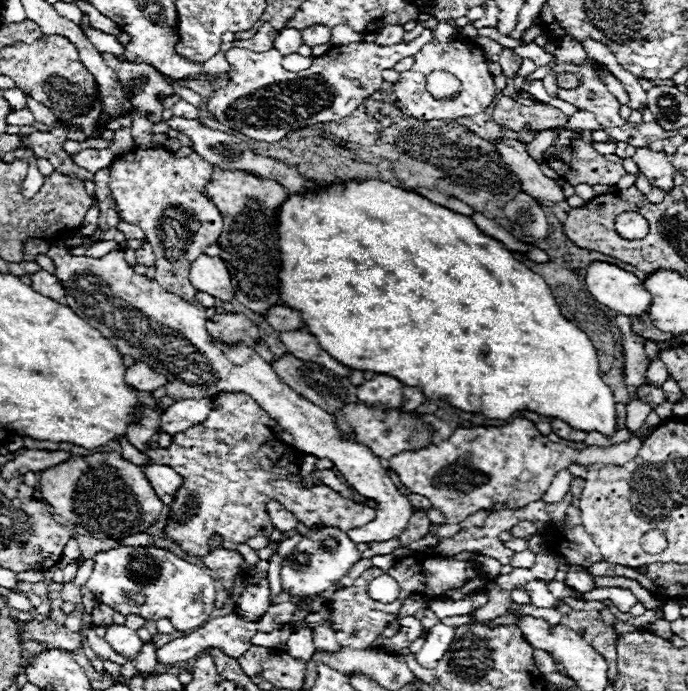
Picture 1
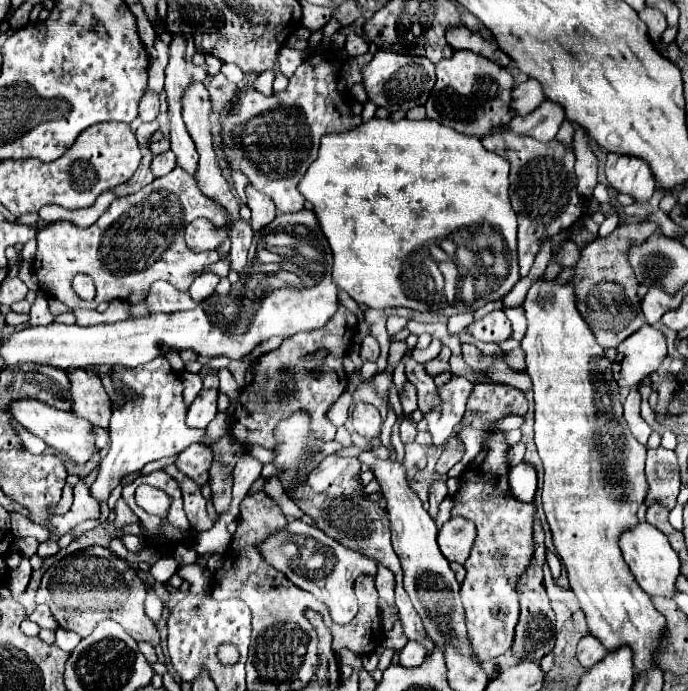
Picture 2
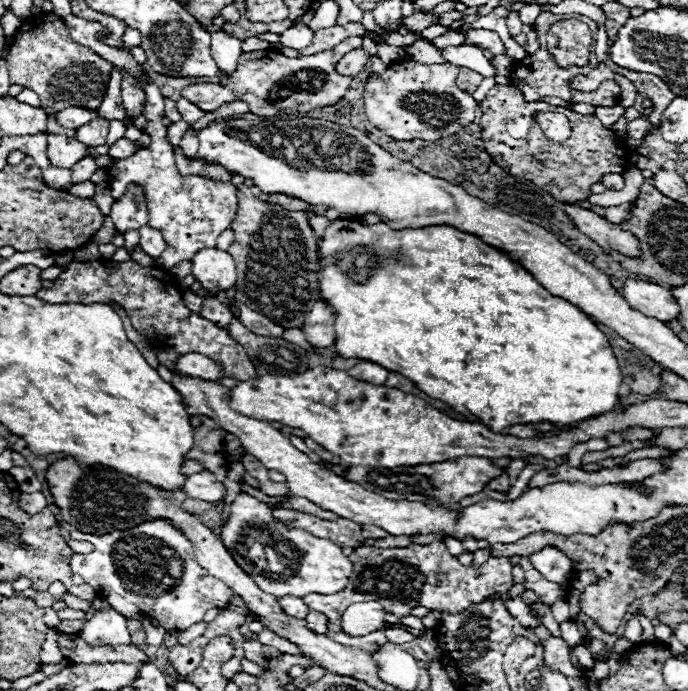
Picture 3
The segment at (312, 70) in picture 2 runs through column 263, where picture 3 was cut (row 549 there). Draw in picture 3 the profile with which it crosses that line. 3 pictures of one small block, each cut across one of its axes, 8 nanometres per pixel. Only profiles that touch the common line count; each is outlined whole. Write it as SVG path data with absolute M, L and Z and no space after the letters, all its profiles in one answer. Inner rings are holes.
M152 520L152 522L142 522L130 530L114 530L110 534L104 536L94 536L94 534L82 534L72 530L70 536L74 540L86 540L94 546L94 552L82 556L82 554L74 554L72 558L72 570L74 574L80 574L84 578L86 584L90 584L98 596L106 598L110 592L116 592L124 598L128 598L128 602L136 604L142 612L146 612L150 618L158 620L168 632L184 632L190 626L194 626L196 622L200 622L204 618L204 614L214 608L214 606L226 606L232 590L216 576L208 574L208 570L204 570L194 556L192 544L170 524L166 524L164 520Z

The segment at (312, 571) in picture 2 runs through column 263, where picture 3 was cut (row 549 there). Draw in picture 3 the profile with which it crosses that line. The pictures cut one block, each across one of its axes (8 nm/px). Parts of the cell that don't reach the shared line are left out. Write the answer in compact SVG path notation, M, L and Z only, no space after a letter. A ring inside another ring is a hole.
M550 546L540 550L538 554L532 554L530 562L550 582L562 584L568 582L572 576L572 562L560 550L554 550Z

